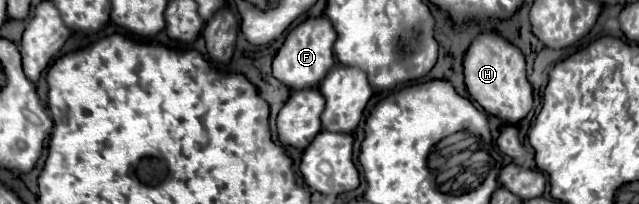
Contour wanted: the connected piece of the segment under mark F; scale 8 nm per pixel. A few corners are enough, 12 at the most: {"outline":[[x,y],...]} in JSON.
{"outline":[[307,18],[273,60],[293,92],[319,88],[335,66],[337,34]]}

